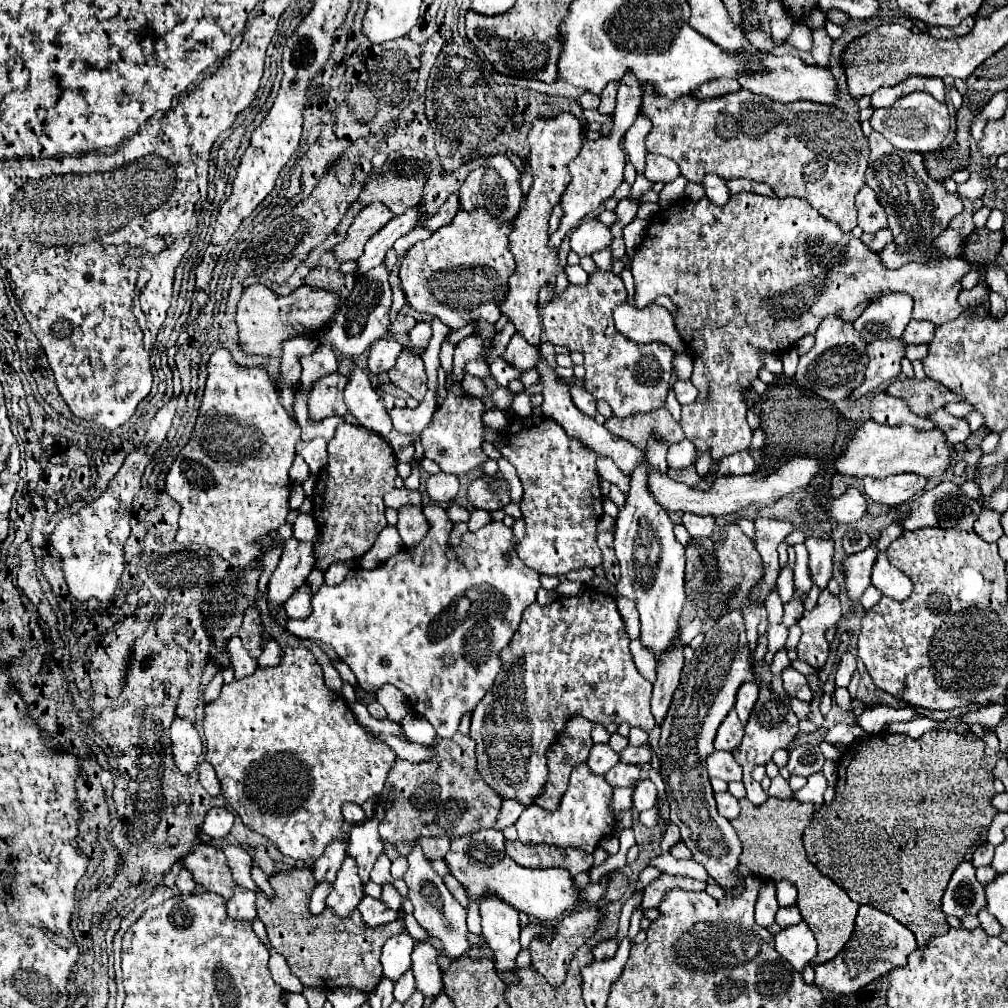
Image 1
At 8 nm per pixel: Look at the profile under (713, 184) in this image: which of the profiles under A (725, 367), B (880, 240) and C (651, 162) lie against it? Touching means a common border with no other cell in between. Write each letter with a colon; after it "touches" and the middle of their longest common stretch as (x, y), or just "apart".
A: touches (716, 204)
B: apart
C: apart

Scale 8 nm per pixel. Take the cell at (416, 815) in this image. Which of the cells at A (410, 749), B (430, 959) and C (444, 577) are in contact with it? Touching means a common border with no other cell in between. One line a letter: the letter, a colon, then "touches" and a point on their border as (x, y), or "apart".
A: touches (420, 761)
B: apart
C: touches (446, 737)

